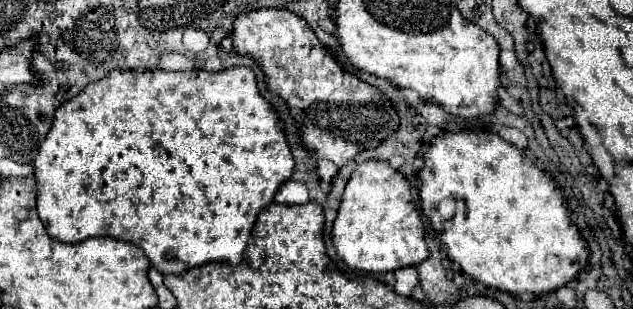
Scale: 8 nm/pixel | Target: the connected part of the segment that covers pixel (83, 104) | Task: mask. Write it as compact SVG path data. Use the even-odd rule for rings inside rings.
M234 66L222 72L120 72L112 70L106 78L90 82L82 94L62 104L56 114L52 128L44 142L40 144L38 156L34 160L36 180L38 180L38 216L44 222L48 234L60 242L82 242L94 236L110 236L124 242L140 246L162 274L180 274L188 268L200 266L204 262L226 260L232 264L242 262L248 240L252 238L252 228L260 210L272 204L278 188L292 176L294 158L284 134L284 122L278 118L274 106L258 92L256 74L248 66Z

